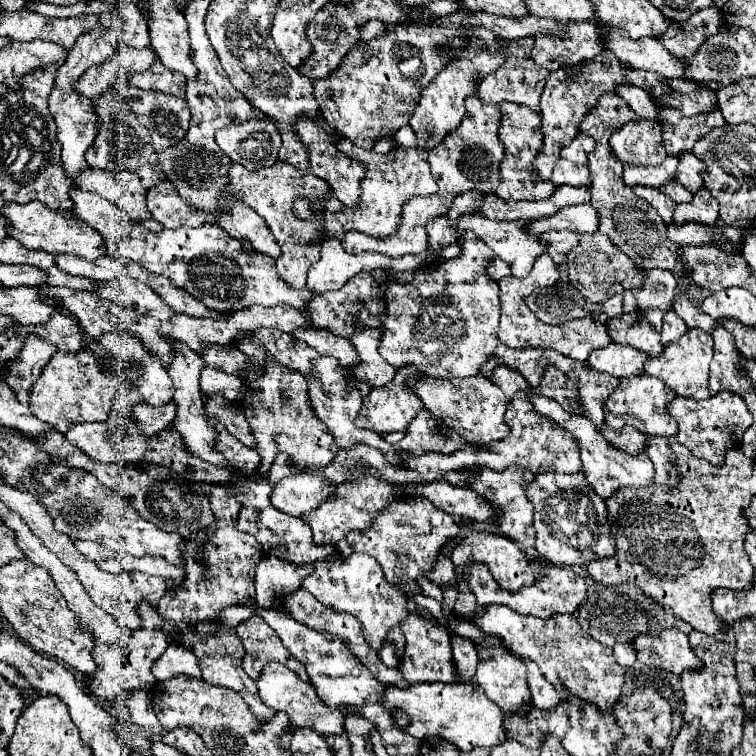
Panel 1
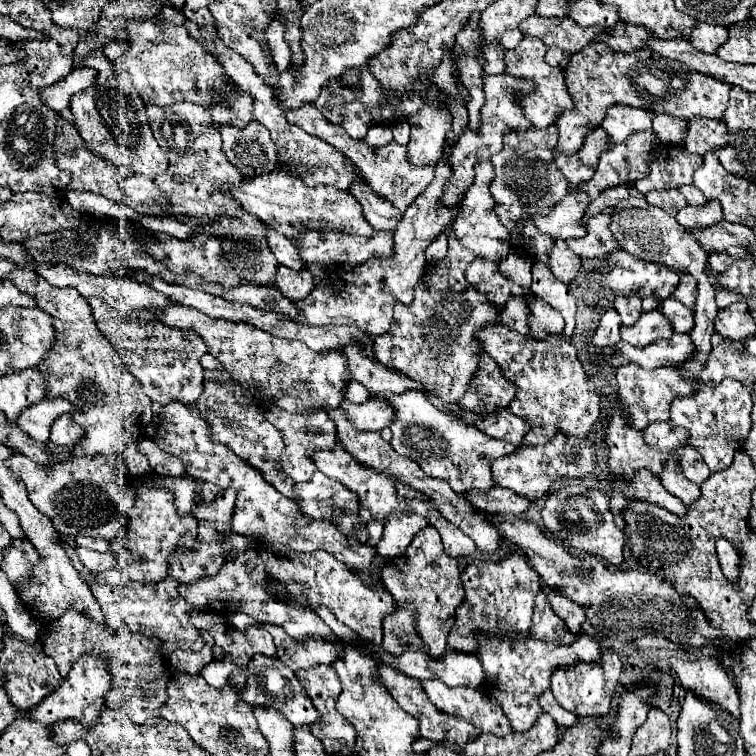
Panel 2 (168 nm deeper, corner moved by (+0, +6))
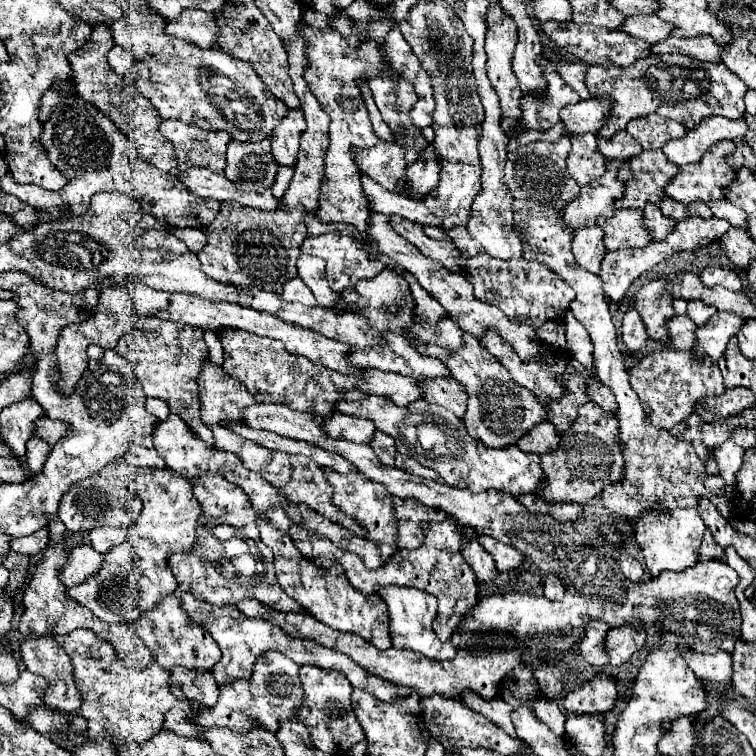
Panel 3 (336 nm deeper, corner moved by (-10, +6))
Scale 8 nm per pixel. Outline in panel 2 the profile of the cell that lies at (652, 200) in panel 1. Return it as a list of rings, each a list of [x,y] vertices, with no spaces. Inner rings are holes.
[[[653,190],[646,194],[646,200],[671,216],[676,216],[676,212],[686,206],[686,198],[678,190]]]

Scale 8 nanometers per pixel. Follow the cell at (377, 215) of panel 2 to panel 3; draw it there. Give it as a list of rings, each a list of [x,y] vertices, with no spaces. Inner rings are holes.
[[[392,214],[390,226],[400,236],[404,236],[408,242],[412,242],[416,248],[420,248],[420,252],[424,256],[444,264],[444,268],[448,268],[452,272],[464,274],[465,278],[474,286],[476,298],[498,306],[510,320],[516,320],[522,324],[532,324],[532,328],[538,328],[542,322],[546,322],[550,318],[562,320],[562,314],[568,308],[572,296],[576,296],[572,292],[572,288],[568,284],[564,284],[564,280],[560,280],[558,276],[552,276],[552,270],[546,264],[540,264],[534,260],[524,260],[524,258],[500,260],[500,258],[492,258],[488,254],[464,258],[464,256],[460,256],[460,252],[456,250],[454,244],[438,242],[438,240],[426,236],[424,224],[420,224],[420,222],[404,220],[402,216]]]

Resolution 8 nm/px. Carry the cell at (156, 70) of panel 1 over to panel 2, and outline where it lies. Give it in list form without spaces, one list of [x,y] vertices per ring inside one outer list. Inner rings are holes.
[[[146,18],[144,22],[126,24],[126,30],[114,40],[120,44],[127,41],[129,46],[113,63],[116,80],[122,88],[126,80],[132,82],[144,104],[170,106],[176,102],[192,102],[206,108],[220,126],[228,124],[244,128],[254,120],[252,98],[230,84],[224,70],[218,68],[218,60],[204,52],[204,48],[190,38],[184,26],[166,24],[160,18]]]

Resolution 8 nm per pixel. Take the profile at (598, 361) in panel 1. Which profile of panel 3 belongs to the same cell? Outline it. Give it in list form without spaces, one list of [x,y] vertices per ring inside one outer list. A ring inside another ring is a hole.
[[[716,312],[704,328],[698,328],[696,344],[692,348],[692,356],[696,362],[702,362],[706,356],[712,360],[712,364],[718,362],[718,358],[726,350],[726,342],[740,330],[740,324],[744,324],[742,316],[736,316],[732,312]]]

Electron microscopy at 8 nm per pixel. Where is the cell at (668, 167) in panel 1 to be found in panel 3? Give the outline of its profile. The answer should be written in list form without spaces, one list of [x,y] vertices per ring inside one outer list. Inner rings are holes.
[[[724,140],[712,146],[700,162],[680,166],[678,174],[664,186],[664,194],[674,200],[688,204],[696,200],[718,200],[724,198],[722,188],[734,178],[734,170],[726,164],[726,156],[734,152],[734,142]]]

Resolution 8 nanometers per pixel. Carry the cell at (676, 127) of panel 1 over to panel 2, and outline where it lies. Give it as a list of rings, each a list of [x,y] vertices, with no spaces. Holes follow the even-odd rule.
[[[696,116],[690,120],[690,128],[688,128],[688,134],[682,146],[686,146],[688,152],[706,154],[706,152],[726,146],[728,144],[726,134],[728,134],[728,128],[722,120],[710,120],[710,118]]]

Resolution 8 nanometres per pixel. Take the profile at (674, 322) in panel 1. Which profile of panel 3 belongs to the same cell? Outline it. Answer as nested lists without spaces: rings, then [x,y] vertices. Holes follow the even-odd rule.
[[[688,300],[688,318],[700,328],[700,326],[704,326],[708,320],[710,320],[710,316],[712,314],[716,314],[716,308],[712,308],[712,306],[706,306],[704,302],[700,302],[700,300]]]

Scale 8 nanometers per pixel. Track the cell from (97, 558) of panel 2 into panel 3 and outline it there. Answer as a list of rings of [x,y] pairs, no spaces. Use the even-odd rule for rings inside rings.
[[[76,546],[68,556],[68,564],[60,572],[60,580],[68,588],[82,584],[86,578],[98,574],[102,562],[104,562],[104,554],[96,552],[92,546]]]

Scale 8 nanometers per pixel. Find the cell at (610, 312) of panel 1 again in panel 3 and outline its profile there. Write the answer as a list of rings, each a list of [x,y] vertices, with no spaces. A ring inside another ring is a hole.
[[[650,280],[634,298],[634,308],[642,316],[648,336],[656,342],[664,340],[664,320],[672,318],[672,296],[664,288],[664,280]]]

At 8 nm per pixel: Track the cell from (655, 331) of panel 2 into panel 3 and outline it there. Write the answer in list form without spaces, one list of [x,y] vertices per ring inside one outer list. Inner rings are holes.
[[[688,316],[668,318],[666,330],[668,330],[668,338],[670,338],[672,348],[676,348],[676,350],[690,350],[692,348],[696,326],[692,324],[692,320],[688,320]]]

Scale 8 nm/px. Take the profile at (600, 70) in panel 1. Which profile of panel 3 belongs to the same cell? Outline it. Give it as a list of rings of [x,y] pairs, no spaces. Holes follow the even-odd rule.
[[[650,54],[636,60],[630,66],[616,66],[612,60],[604,64],[590,64],[586,72],[586,88],[592,98],[612,98],[610,118],[596,132],[596,138],[612,138],[618,130],[624,130],[632,118],[646,114],[660,114],[676,120],[686,128],[694,128],[706,116],[742,118],[744,116],[744,94],[748,86],[724,68],[720,62],[700,62],[684,54]]]

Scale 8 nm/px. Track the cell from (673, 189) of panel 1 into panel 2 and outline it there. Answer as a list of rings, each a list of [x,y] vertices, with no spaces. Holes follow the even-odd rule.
[[[682,186],[682,188],[678,188],[678,190],[686,196],[688,204],[692,204],[692,206],[702,206],[702,204],[708,204],[706,196],[702,196],[702,192],[698,192],[698,188],[694,188],[694,186]]]

